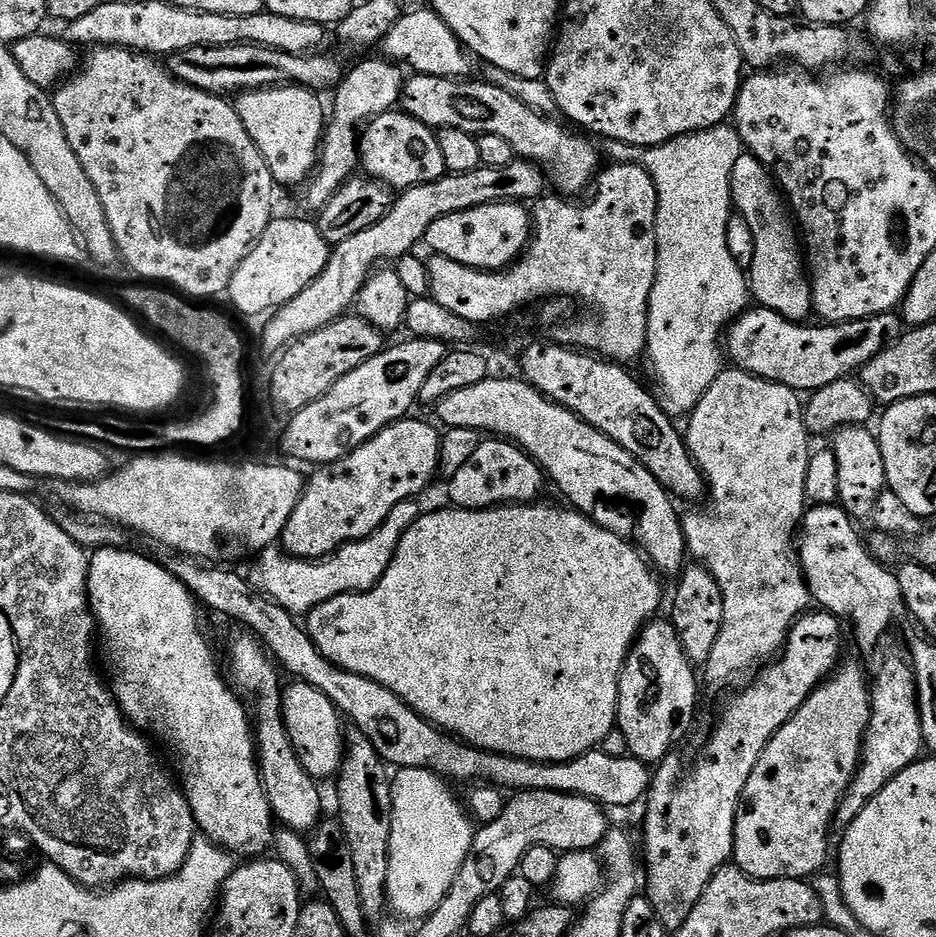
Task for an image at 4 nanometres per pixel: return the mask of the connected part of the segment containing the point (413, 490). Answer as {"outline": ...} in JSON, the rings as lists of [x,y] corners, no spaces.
{"outline":[[[405,418],[396,420],[390,426],[386,426],[374,438],[370,438],[362,446],[358,446],[358,450],[354,450],[346,458],[342,458],[333,464],[326,464],[315,469],[313,476],[307,477],[304,485],[304,493],[300,496],[298,506],[294,506],[294,514],[290,514],[290,518],[286,522],[283,532],[280,534],[279,543],[282,545],[285,552],[289,556],[297,560],[322,560],[329,556],[332,552],[337,552],[343,544],[348,544],[352,540],[361,540],[370,534],[374,534],[386,522],[386,518],[390,514],[390,510],[394,510],[394,506],[398,506],[407,500],[416,500],[419,497],[419,492],[431,482],[432,479],[437,479],[440,465],[440,446],[442,443],[441,433],[435,432],[430,425],[424,420],[412,420],[413,418]]]}

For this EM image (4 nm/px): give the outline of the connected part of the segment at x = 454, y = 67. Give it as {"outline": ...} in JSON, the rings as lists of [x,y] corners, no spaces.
{"outline":[[[405,11],[400,21],[393,26],[390,34],[382,42],[383,55],[387,59],[401,65],[412,67],[413,73],[422,76],[443,76],[445,78],[464,78],[469,75],[469,53],[466,51],[460,39],[442,22],[442,18],[436,12]]]}

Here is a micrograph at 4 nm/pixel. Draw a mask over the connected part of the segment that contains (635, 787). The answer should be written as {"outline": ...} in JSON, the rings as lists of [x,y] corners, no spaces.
{"outline":[[[179,554],[173,555],[171,557],[172,564],[170,563],[170,571],[174,573],[176,577],[179,578],[181,582],[184,583],[187,588],[190,589],[192,595],[196,597],[197,601],[205,609],[209,608],[212,612],[217,612],[220,616],[225,616],[228,620],[237,620],[238,623],[241,624],[241,629],[247,630],[251,635],[255,636],[257,640],[260,641],[261,645],[270,653],[273,661],[285,673],[288,672],[292,675],[292,678],[295,678],[297,681],[303,682],[305,684],[309,684],[310,686],[314,686],[314,690],[320,690],[322,694],[326,694],[326,698],[330,698],[330,702],[334,702],[334,706],[336,707],[336,711],[339,712],[346,720],[349,725],[353,728],[357,728],[358,730],[362,730],[362,734],[366,734],[366,738],[370,742],[370,746],[374,746],[374,750],[380,756],[381,760],[384,761],[385,765],[391,766],[393,769],[399,770],[401,768],[428,768],[430,771],[435,772],[437,776],[443,778],[445,781],[453,782],[452,780],[480,780],[481,785],[491,786],[497,790],[505,790],[504,788],[509,788],[509,793],[519,794],[522,792],[561,792],[562,794],[570,794],[571,796],[581,796],[582,798],[590,798],[595,804],[603,806],[605,809],[611,810],[611,808],[628,808],[631,804],[636,804],[645,799],[648,795],[649,788],[652,787],[652,778],[653,773],[650,771],[649,765],[645,764],[644,761],[636,759],[635,756],[629,754],[627,756],[611,756],[610,754],[606,754],[602,750],[593,750],[587,752],[586,754],[582,754],[578,758],[574,758],[573,760],[567,760],[564,764],[533,764],[526,760],[519,760],[516,756],[501,756],[494,752],[485,752],[481,749],[474,748],[471,746],[465,746],[461,741],[457,740],[455,736],[431,725],[428,721],[423,720],[417,712],[413,711],[411,707],[404,700],[398,698],[394,695],[393,692],[389,688],[384,688],[378,682],[374,682],[370,678],[366,678],[362,674],[354,674],[353,672],[343,672],[340,668],[335,668],[327,658],[325,658],[321,652],[317,652],[316,648],[313,646],[311,640],[308,639],[307,631],[303,627],[300,628],[296,625],[297,617],[293,615],[293,613],[288,612],[285,608],[278,606],[275,602],[268,599],[267,596],[263,594],[254,594],[254,589],[249,583],[247,579],[244,580],[239,576],[236,572],[227,572],[224,568],[212,568],[216,566],[209,566],[207,563],[201,562],[196,558],[189,558],[186,556],[181,556]]]}

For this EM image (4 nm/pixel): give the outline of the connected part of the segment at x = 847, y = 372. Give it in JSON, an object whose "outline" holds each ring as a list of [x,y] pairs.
{"outline":[[[756,306],[745,310],[727,330],[727,359],[751,376],[790,386],[801,394],[811,394],[830,386],[830,382],[859,373],[889,342],[899,341],[902,336],[902,320],[896,314],[867,316],[848,324],[824,322],[819,325],[821,328],[803,328],[800,324],[803,323],[793,322],[773,308]]]}

